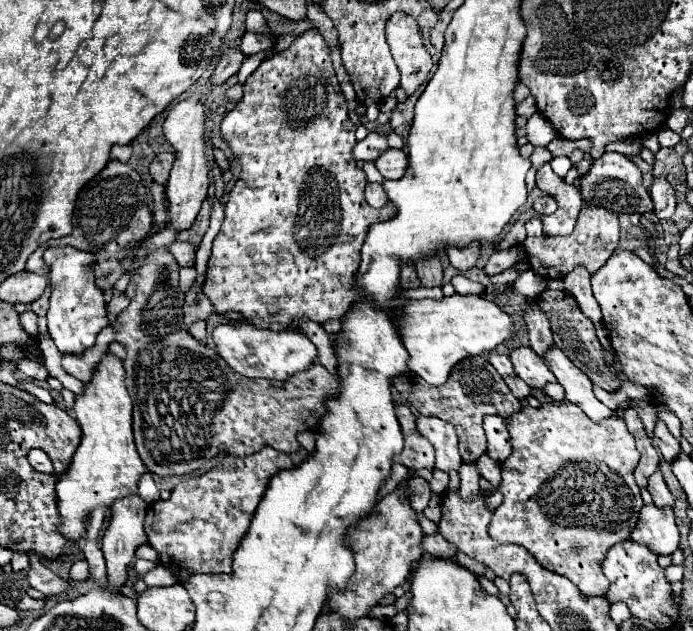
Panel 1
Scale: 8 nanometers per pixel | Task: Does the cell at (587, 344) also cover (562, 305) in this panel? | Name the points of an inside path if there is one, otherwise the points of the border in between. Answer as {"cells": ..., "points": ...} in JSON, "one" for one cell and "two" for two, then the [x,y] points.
{"cells":"one","points":[[586,345],[569,340]]}

